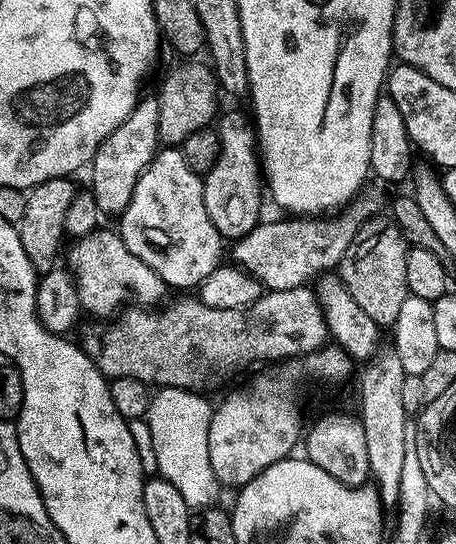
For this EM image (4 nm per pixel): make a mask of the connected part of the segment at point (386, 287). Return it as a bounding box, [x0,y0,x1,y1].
[337,219,409,326]

